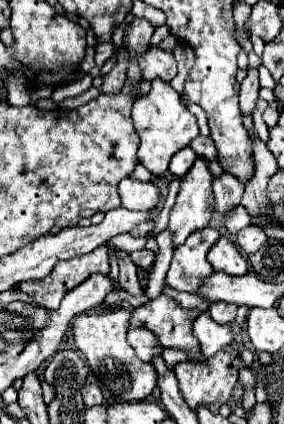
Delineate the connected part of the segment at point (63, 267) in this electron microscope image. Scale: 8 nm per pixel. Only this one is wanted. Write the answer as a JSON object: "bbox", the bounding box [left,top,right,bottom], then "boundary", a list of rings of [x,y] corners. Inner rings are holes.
{"bbox":[16,247,110,309],"boundary":[[[100,247],[92,251],[92,255],[82,255],[76,259],[70,259],[68,263],[56,263],[56,267],[52,269],[52,275],[48,275],[48,279],[40,279],[38,284],[24,282],[16,287],[34,297],[34,301],[40,307],[56,309],[60,307],[62,297],[70,289],[78,287],[92,273],[108,275],[108,271],[110,271],[108,247]]]}

